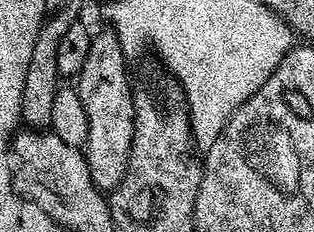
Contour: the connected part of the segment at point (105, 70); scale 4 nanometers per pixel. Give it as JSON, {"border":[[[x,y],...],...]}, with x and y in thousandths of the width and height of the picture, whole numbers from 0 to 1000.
{"border":[[[338,116],[328,142],[303,138],[287,168],[280,254],[248,310],[242,379],[248,422],[280,496],[280,599],[268,629],[274,698],[293,754],[293,789],[328,823],[357,823],[395,772],[420,582],[427,578],[427,392],[420,332],[401,319],[404,250],[389,237],[376,155],[360,121]]]}

